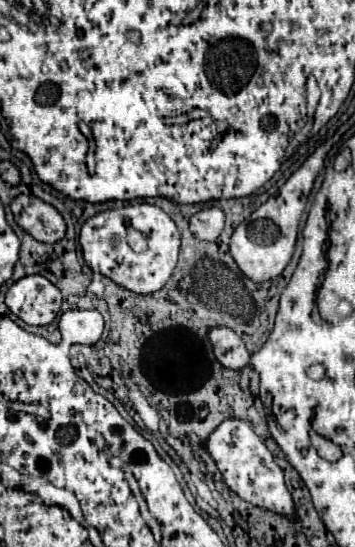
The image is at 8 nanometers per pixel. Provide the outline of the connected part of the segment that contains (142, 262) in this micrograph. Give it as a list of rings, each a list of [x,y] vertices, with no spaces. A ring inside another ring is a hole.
[[[138,203],[138,205],[126,205],[102,211],[90,217],[82,227],[80,245],[84,259],[92,271],[110,277],[114,283],[126,287],[128,291],[148,295],[162,289],[176,267],[178,249],[180,249],[180,231],[176,223],[160,207]],[[126,227],[134,227],[140,233],[144,233],[148,241],[146,251],[136,253],[130,249],[126,241]]]

